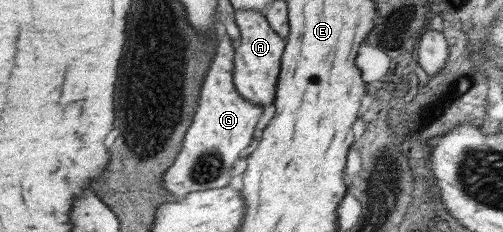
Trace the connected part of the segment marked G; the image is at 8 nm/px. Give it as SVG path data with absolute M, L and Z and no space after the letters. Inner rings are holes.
M225 34L217 45L216 55L204 79L201 99L190 131L185 135L182 151L166 173L166 186L182 199L195 191L226 187L244 166L243 156L256 148L260 140L258 125L264 115L262 105L246 101L235 83L234 57L236 44Z

